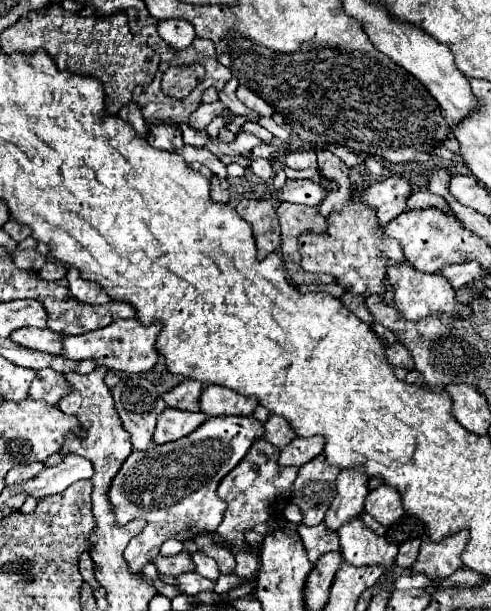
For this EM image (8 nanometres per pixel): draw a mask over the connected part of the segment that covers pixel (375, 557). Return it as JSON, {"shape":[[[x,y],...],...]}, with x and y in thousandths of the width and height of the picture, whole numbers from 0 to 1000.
{"shape":[[[733,843],[717,849],[717,856],[701,856],[684,869],[692,876],[692,895],[701,918],[737,928],[737,925],[782,925],[794,931],[802,925],[802,912],[811,895],[794,889],[786,879],[766,876],[754,863],[741,863]]]}

